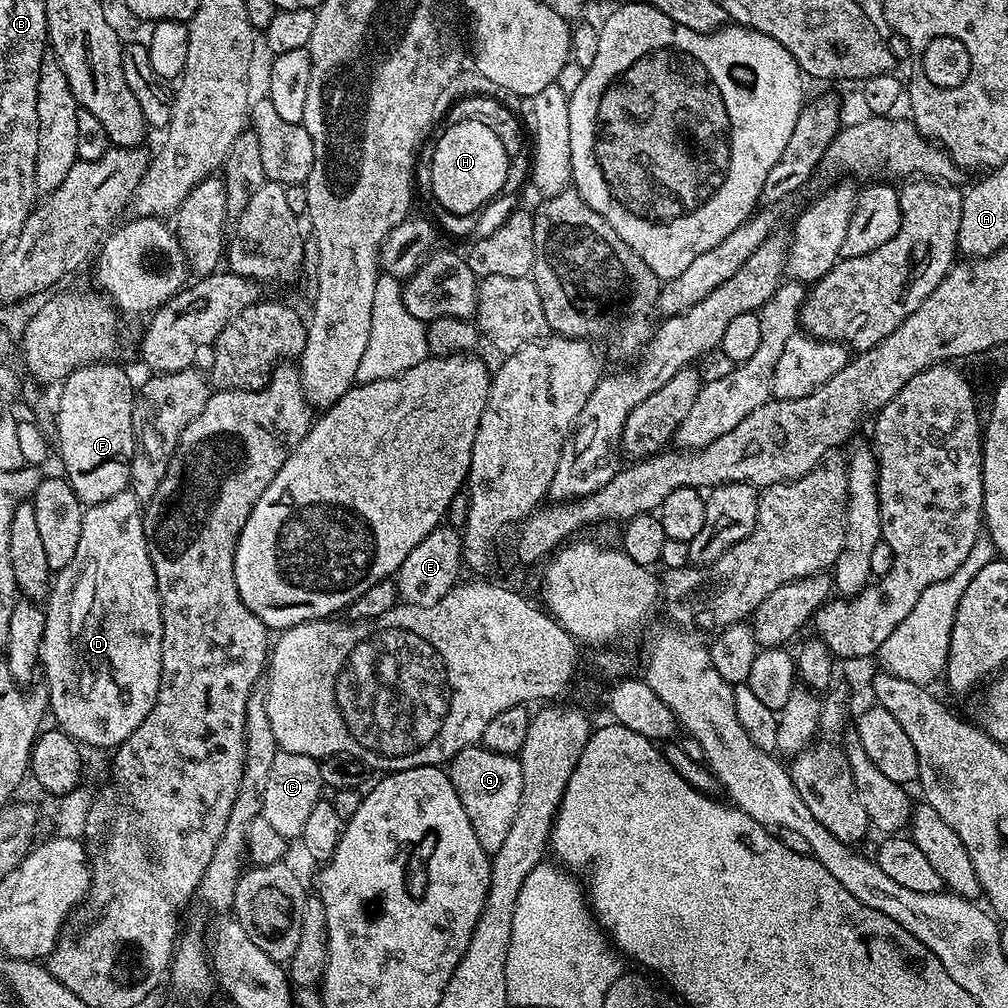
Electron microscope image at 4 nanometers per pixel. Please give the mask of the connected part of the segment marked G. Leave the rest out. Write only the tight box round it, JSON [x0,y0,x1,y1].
[447,746,522,854]

